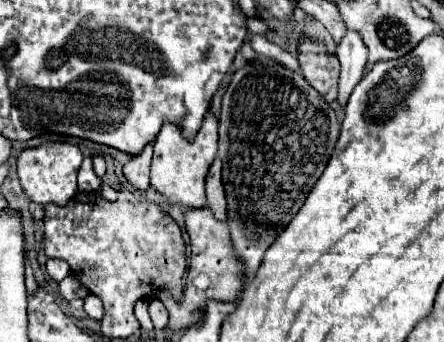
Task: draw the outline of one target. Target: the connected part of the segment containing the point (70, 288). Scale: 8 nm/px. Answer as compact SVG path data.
M72 275L64 277L58 285L60 285L60 293L62 293L62 297L68 299L68 301L74 299L74 297L84 299L84 297L88 295L88 291L84 289L84 285L80 285L80 281L76 281L76 277L72 277Z

